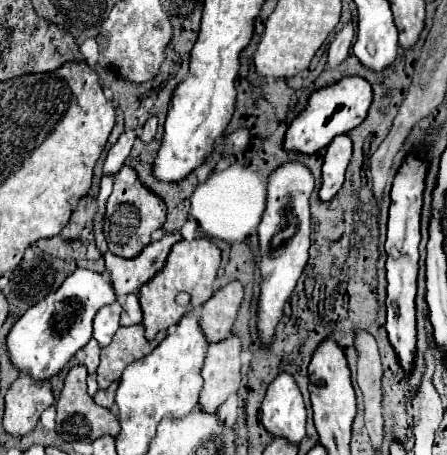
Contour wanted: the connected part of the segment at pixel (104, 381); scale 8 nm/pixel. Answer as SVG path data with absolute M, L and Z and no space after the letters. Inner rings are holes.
M141 324L119 328L113 336L113 342L101 350L101 364L97 368L97 382L101 390L107 390L111 382L119 380L123 370L135 362L151 354L157 344L165 338L165 332L159 332L155 340L145 340L145 328Z

